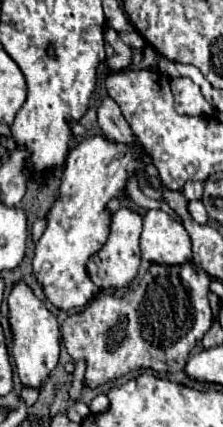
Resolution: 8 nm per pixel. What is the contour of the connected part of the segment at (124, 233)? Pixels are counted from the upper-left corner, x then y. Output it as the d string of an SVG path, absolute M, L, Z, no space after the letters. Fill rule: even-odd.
M119 208L111 216L111 226L109 226L109 238L105 246L91 256L89 260L89 272L91 280L99 288L125 288L131 284L131 280L137 276L139 262L141 262L141 252L139 252L139 238L143 230L143 216L131 208Z

